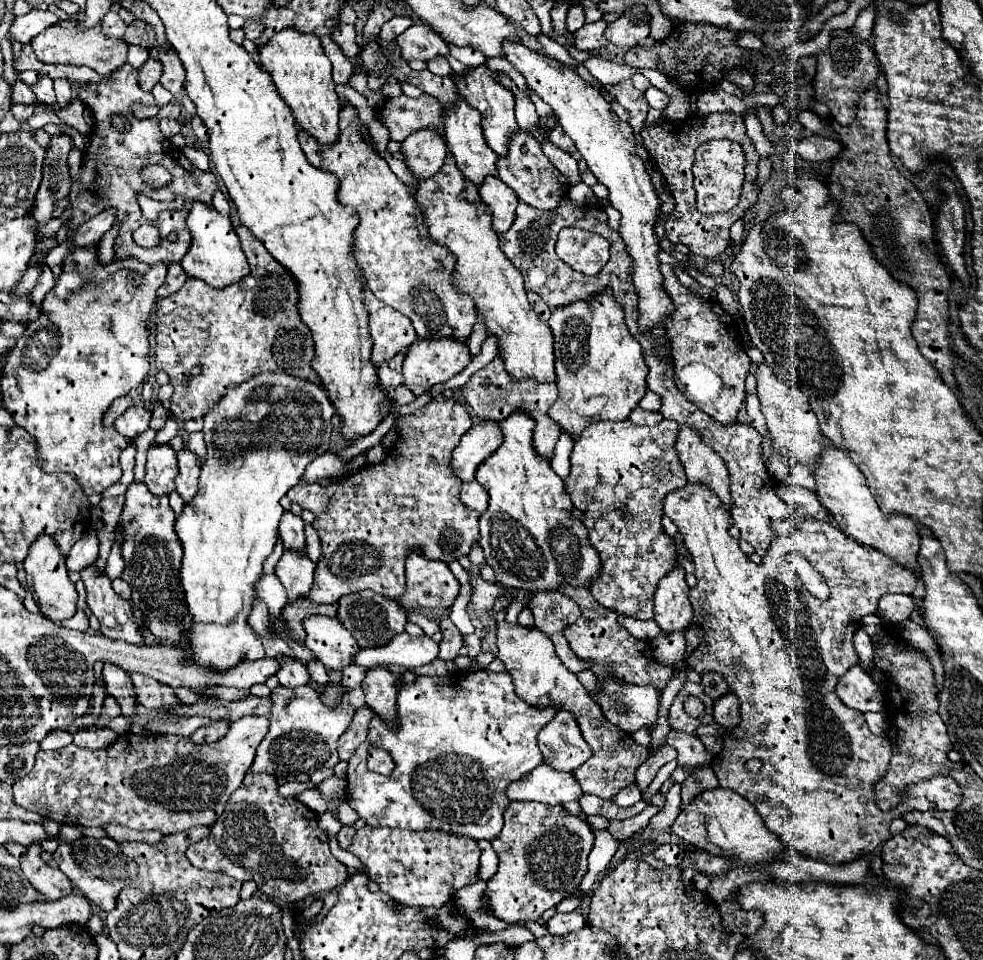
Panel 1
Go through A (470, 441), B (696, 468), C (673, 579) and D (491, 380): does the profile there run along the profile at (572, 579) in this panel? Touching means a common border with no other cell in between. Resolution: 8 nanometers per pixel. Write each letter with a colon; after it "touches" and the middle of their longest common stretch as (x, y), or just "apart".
A: touches (494, 450)
B: apart
C: apart
D: touches (532, 432)

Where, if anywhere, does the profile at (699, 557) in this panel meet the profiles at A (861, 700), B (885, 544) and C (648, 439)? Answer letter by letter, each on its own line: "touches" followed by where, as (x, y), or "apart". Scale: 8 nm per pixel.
A: touches (839, 697)
B: touches (877, 550)
C: touches (668, 494)

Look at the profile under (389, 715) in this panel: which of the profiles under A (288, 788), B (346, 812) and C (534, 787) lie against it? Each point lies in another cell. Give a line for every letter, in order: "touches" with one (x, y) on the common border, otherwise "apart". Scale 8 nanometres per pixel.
A: apart
B: apart
C: apart

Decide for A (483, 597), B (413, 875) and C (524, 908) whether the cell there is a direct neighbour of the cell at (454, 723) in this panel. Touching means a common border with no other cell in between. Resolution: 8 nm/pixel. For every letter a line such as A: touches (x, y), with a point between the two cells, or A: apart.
A: apart
B: touches (422, 830)
C: touches (503, 821)

